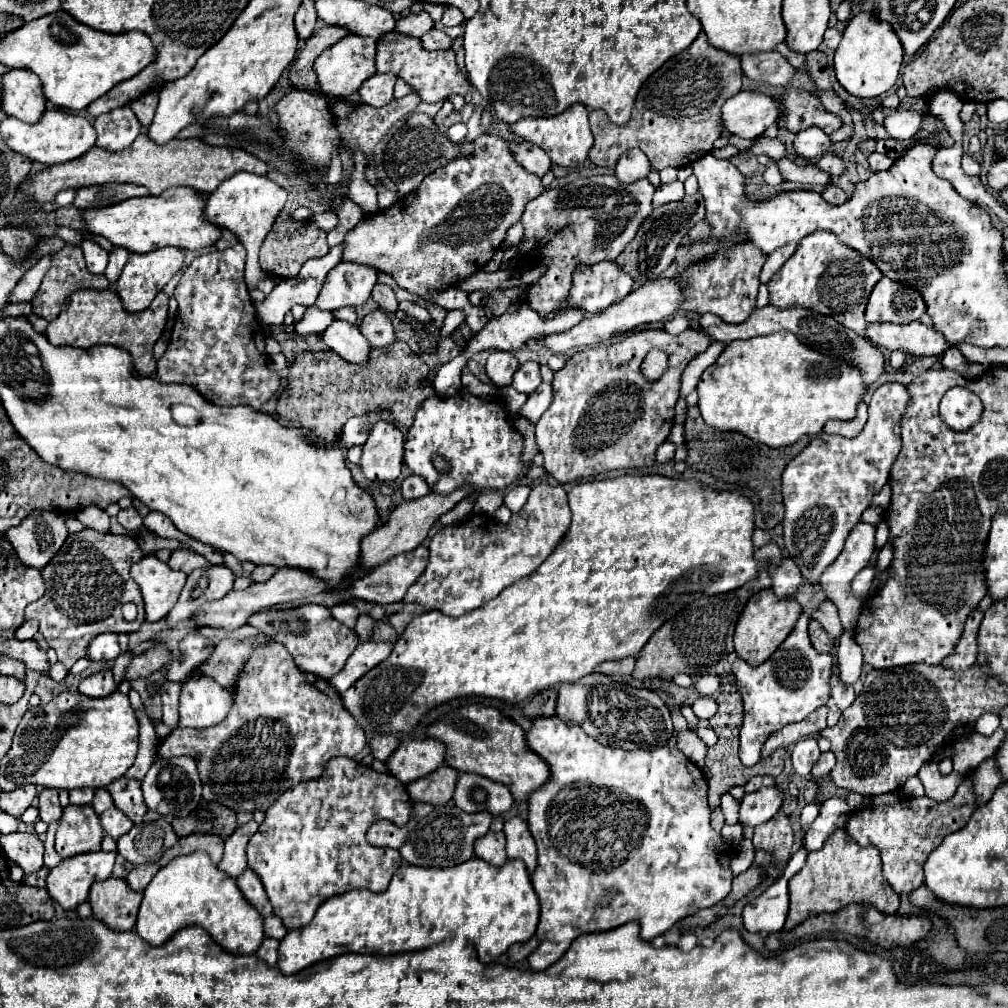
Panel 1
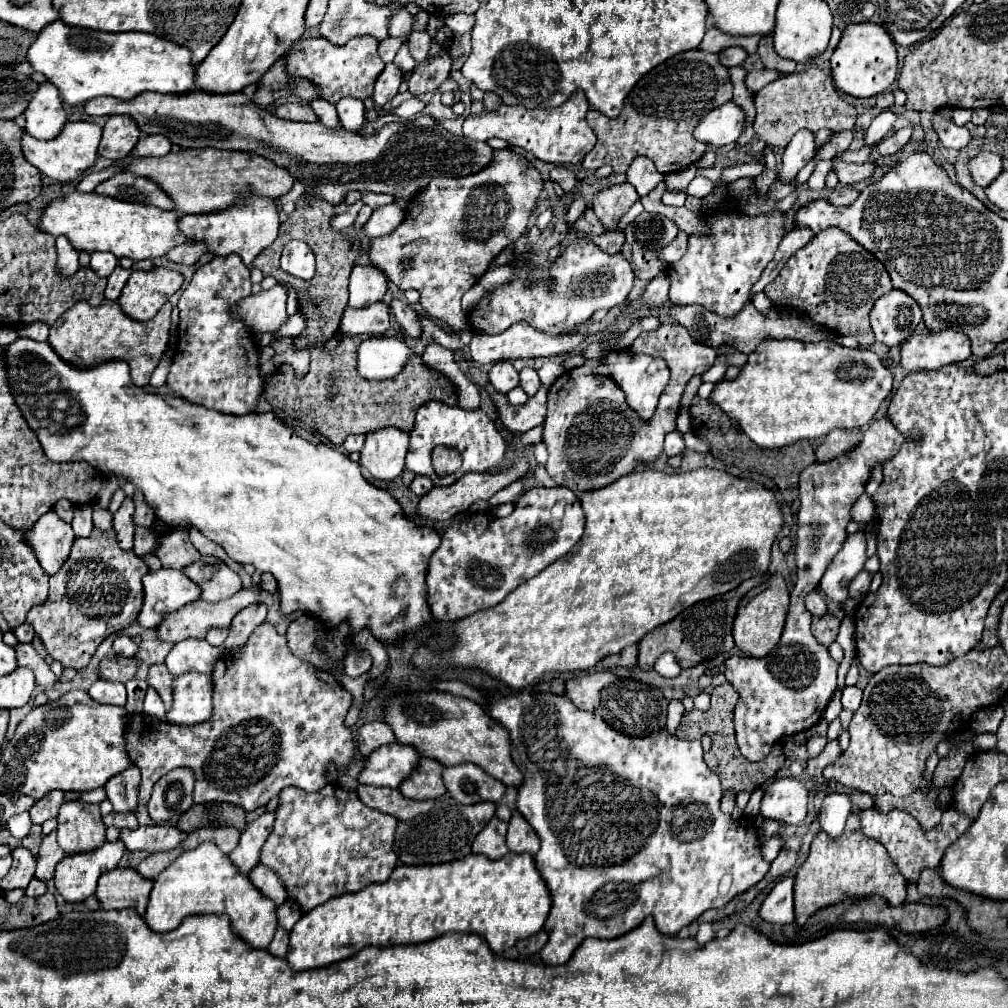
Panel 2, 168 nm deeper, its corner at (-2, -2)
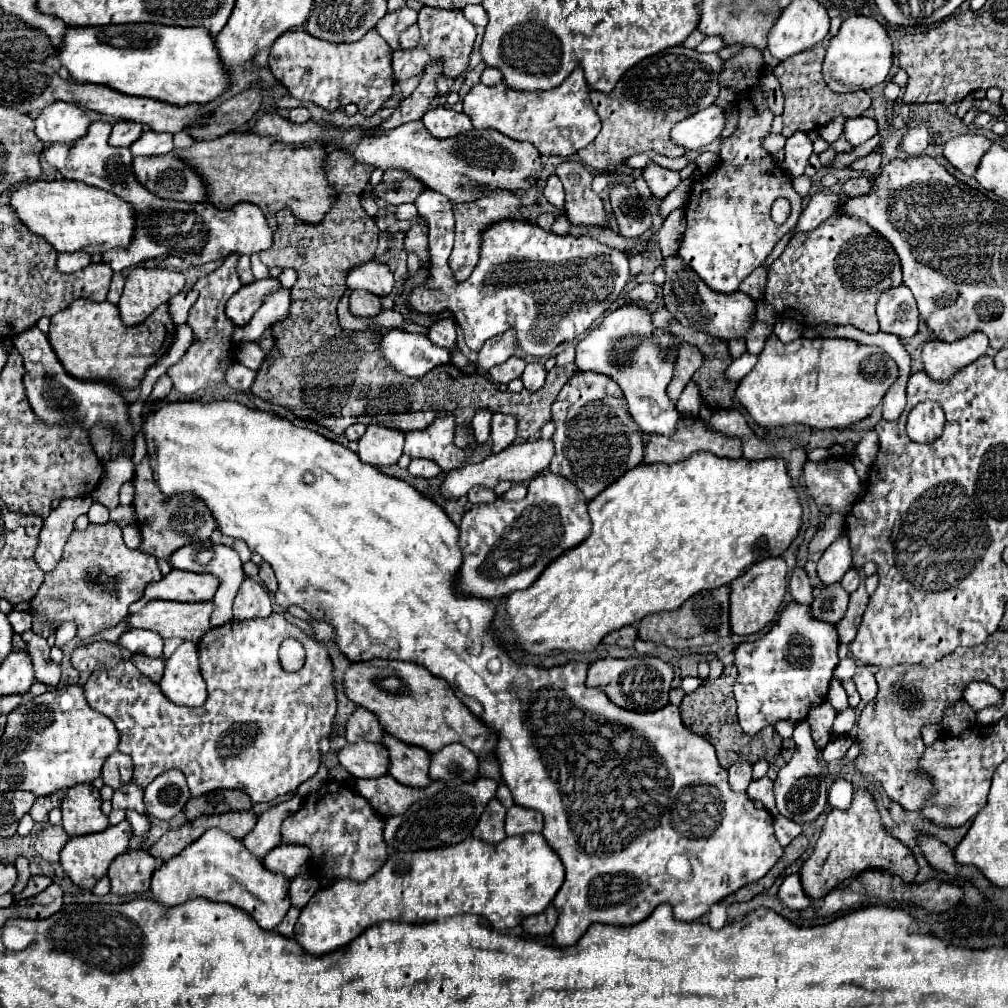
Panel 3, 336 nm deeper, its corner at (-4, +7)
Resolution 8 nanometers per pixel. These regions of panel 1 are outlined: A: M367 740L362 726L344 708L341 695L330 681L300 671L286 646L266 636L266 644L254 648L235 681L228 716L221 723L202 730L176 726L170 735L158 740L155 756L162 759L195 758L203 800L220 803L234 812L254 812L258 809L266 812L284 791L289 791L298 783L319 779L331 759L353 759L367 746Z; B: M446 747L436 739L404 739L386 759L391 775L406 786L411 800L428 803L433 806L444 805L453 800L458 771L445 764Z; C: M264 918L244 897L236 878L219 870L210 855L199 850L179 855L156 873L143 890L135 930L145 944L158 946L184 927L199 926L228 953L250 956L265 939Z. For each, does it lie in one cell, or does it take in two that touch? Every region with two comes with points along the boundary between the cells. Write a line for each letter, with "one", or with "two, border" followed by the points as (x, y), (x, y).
A: one
B: two, border (444, 764), (442, 763), (432, 772), (411, 780), (404, 785)
C: one

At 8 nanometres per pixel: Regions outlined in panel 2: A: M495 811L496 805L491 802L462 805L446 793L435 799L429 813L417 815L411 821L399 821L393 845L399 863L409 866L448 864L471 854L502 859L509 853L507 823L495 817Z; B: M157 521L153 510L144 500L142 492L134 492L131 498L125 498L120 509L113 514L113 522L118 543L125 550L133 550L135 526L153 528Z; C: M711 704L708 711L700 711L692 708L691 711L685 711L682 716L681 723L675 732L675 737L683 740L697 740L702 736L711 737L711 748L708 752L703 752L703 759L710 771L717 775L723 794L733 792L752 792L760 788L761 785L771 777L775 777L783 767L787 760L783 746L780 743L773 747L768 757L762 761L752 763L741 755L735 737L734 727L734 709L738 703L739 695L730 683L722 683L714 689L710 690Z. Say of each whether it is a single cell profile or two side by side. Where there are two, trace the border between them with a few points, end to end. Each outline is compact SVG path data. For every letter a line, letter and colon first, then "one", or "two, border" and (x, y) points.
A: two, border (494, 815), (477, 833), (470, 847), (471, 853)
B: two, border (131, 497), (134, 506), (132, 515), (134, 526)
C: one

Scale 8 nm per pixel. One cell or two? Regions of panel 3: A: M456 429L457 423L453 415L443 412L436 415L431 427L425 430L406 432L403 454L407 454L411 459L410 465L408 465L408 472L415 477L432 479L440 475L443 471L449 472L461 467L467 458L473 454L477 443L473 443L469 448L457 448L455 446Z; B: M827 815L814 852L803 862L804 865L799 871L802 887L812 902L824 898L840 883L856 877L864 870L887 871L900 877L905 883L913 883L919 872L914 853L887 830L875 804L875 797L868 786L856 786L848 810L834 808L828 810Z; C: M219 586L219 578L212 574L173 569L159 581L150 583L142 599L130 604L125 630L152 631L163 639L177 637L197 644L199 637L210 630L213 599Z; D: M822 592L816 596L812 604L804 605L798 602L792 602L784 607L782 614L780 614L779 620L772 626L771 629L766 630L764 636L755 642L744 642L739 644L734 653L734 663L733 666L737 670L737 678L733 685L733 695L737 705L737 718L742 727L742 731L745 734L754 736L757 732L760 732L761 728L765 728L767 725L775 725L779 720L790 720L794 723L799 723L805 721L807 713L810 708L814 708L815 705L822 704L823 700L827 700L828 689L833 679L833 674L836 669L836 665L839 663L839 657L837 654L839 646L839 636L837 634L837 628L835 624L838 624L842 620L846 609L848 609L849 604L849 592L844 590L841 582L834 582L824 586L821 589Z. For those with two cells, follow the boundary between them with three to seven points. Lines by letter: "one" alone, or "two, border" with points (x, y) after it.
A: two, border (411, 459), (414, 457), (432, 459), (443, 470)
B: one
C: two, border (212, 601), (179, 602), (155, 598), (150, 599), (138, 611), (129, 613)
D: two, border (809, 605), (810, 611), (815, 616), (834, 625)

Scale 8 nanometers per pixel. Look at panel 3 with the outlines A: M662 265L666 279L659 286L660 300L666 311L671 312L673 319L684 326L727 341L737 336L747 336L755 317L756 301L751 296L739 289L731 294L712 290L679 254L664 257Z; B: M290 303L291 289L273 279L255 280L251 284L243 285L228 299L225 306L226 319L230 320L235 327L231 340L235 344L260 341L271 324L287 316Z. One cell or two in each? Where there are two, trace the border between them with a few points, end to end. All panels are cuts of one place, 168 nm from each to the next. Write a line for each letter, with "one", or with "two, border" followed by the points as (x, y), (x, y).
A: one
B: two, border (279, 284), (263, 298), (260, 305), (244, 325), (235, 327)

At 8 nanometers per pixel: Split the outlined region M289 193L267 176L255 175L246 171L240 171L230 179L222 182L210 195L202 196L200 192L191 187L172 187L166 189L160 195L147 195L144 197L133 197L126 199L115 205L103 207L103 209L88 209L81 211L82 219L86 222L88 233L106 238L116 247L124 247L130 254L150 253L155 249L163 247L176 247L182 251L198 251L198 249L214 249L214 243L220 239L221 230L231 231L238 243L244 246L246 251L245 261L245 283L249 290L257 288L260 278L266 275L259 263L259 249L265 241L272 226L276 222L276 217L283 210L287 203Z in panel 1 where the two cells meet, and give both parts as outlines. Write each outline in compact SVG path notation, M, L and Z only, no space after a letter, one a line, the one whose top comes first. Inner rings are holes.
M246 171L230 176L230 179L226 179L213 193L206 196L204 219L221 230L231 231L238 239L238 243L244 246L246 251L245 283L249 290L257 288L258 280L266 275L260 267L259 249L272 230L276 217L282 212L288 197L289 193L267 176Z
M172 187L166 189L160 195L147 195L144 197L133 197L115 205L103 207L103 209L88 209L81 211L82 219L86 222L88 233L106 238L116 247L124 247L130 254L150 253L155 249L163 247L176 247L182 251L198 251L198 249L214 249L214 243L220 239L221 228L204 219L204 207L206 197L191 187Z

